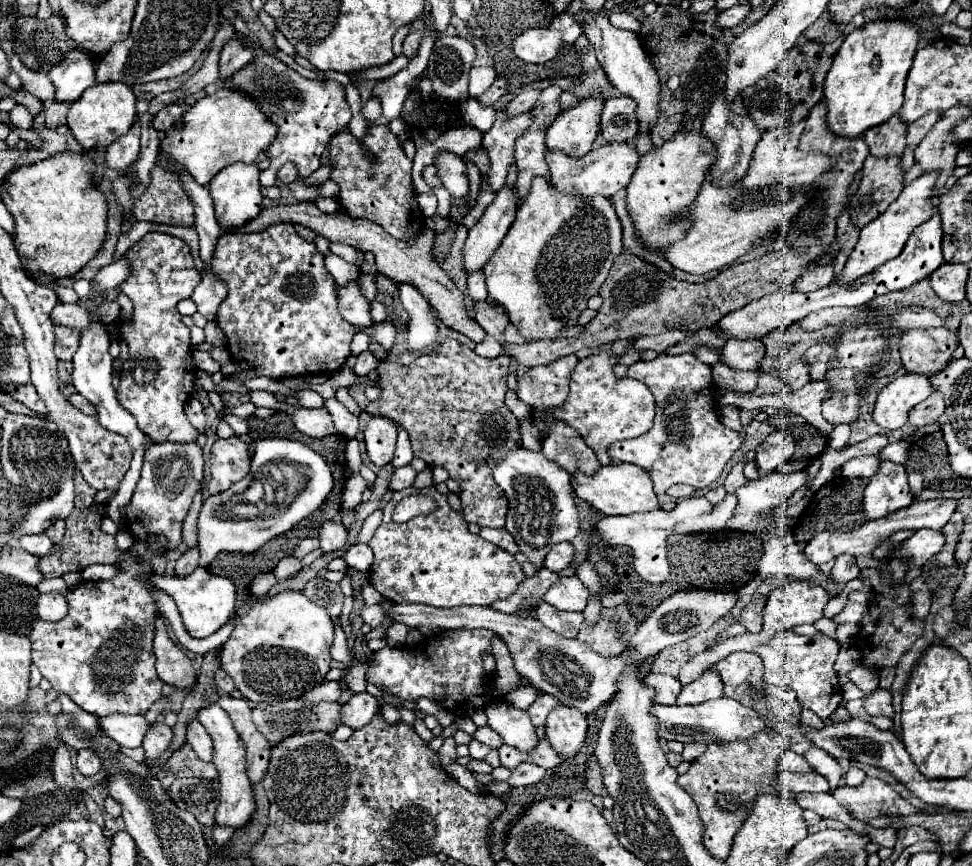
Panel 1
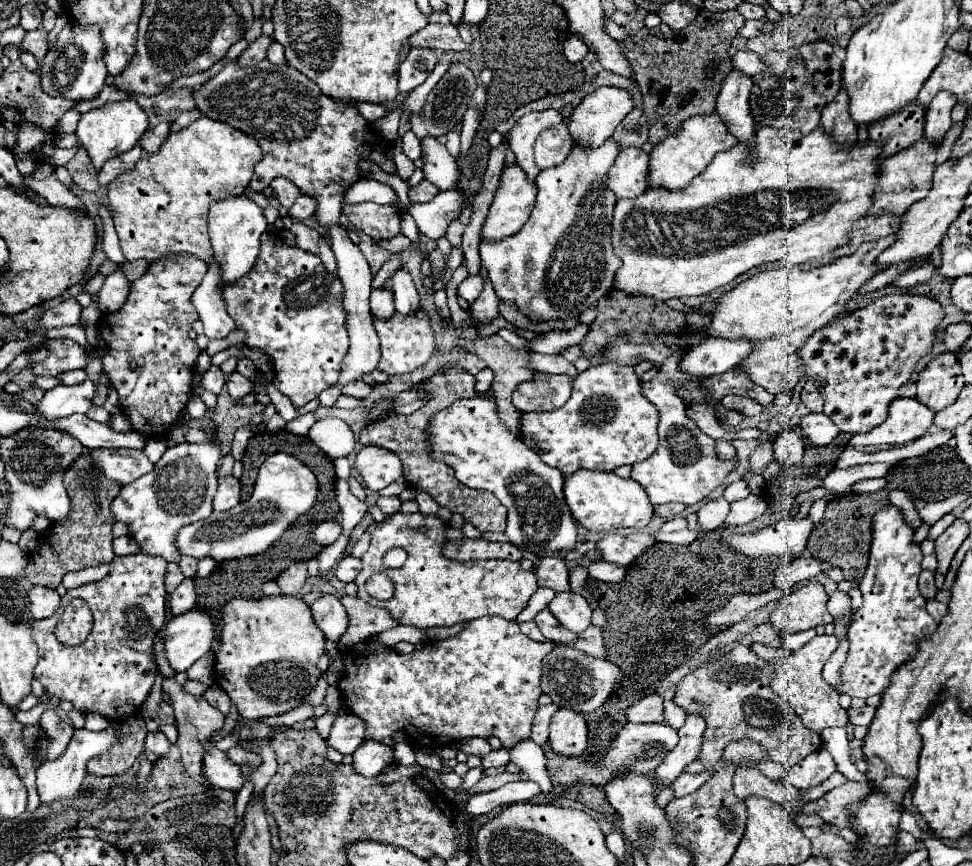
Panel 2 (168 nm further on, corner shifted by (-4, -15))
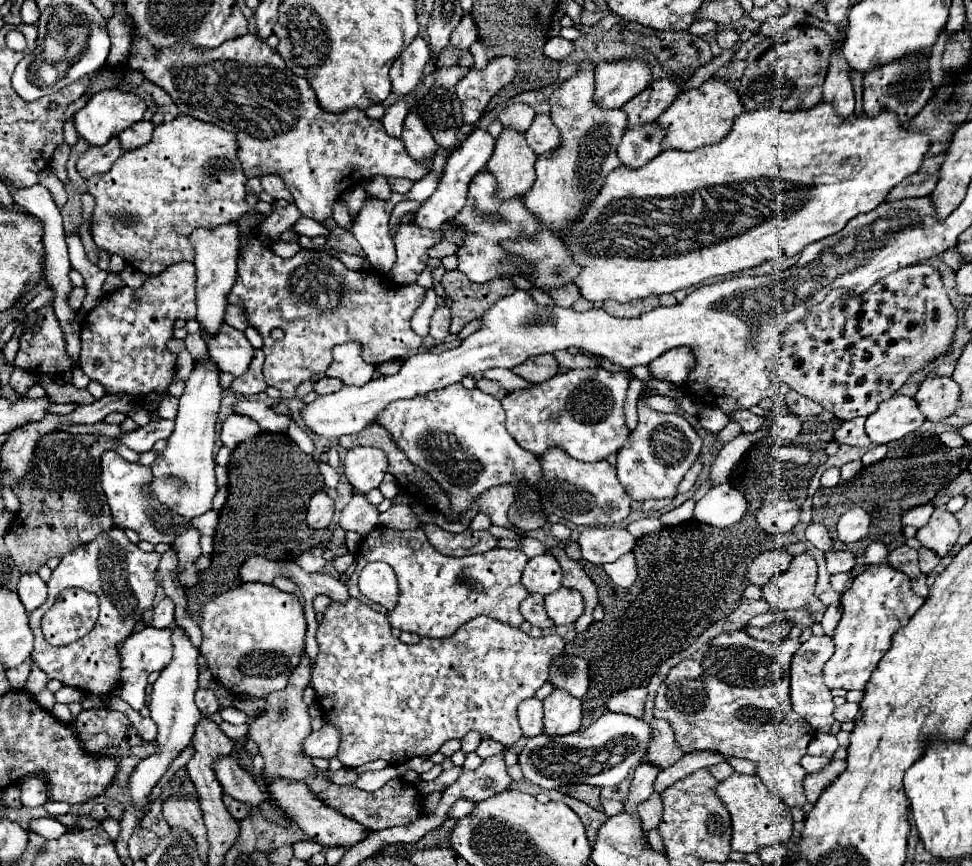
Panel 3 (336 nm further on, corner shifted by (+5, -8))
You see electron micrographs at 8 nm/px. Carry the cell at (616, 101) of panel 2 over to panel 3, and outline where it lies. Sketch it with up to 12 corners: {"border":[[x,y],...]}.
{"border":[[641,58],[603,62],[595,100],[621,108],[651,84]]}

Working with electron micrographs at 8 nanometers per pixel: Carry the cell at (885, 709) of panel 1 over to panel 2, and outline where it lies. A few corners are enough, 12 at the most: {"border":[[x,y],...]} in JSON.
{"border":[[874,707],[848,709],[852,725],[868,727],[876,717]]}

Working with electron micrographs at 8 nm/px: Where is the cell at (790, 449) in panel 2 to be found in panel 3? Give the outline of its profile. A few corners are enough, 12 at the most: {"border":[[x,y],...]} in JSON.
{"border":[[785,414],[771,424],[771,436],[793,442],[801,420]]}

